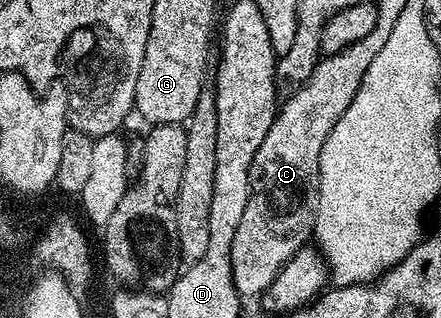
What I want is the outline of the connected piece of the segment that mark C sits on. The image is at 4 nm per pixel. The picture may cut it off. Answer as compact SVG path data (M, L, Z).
M355 43L349 44L338 54L328 54L320 57L315 71L309 80L294 91L295 94L287 103L278 107L273 124L269 128L269 136L261 140L261 148L257 148L257 156L253 156L253 164L249 168L250 194L248 203L245 204L244 215L236 225L236 234L231 244L232 280L240 299L258 299L273 284L273 280L281 272L289 259L297 251L304 249L309 230L303 225L308 225L314 219L319 205L319 161L321 148L325 148L325 140L329 132L337 124L337 120L349 108L365 72L373 64L371 50L355 50Z

